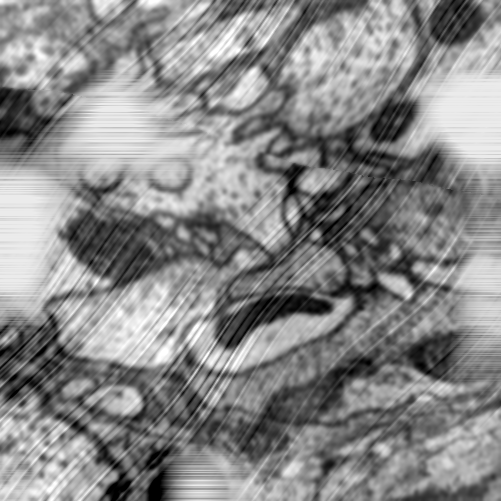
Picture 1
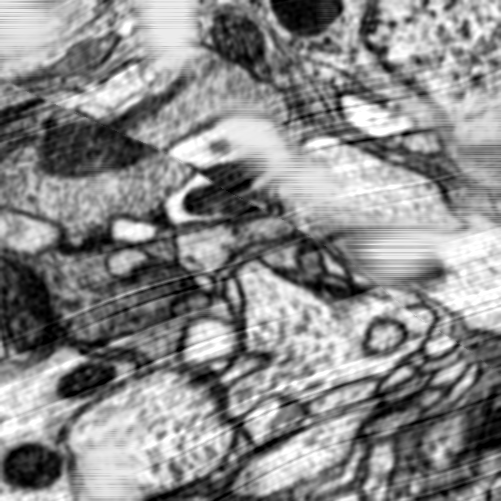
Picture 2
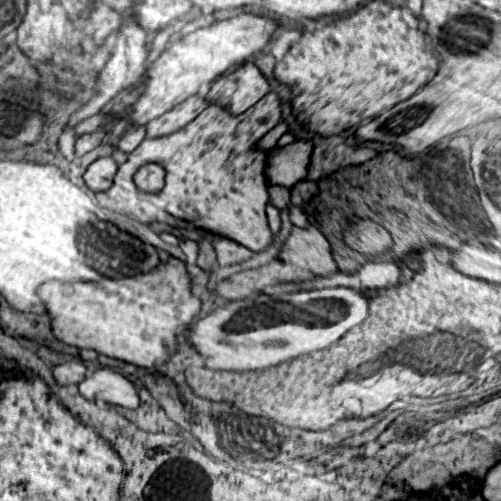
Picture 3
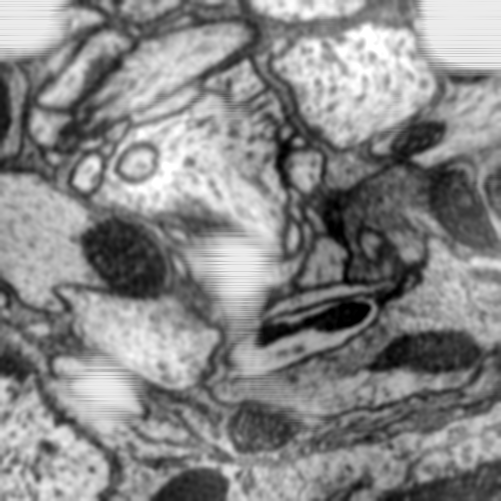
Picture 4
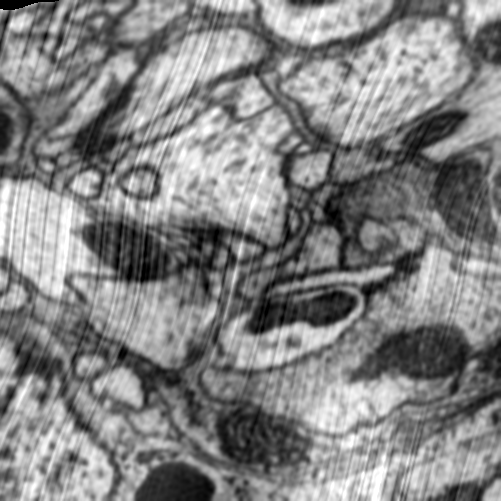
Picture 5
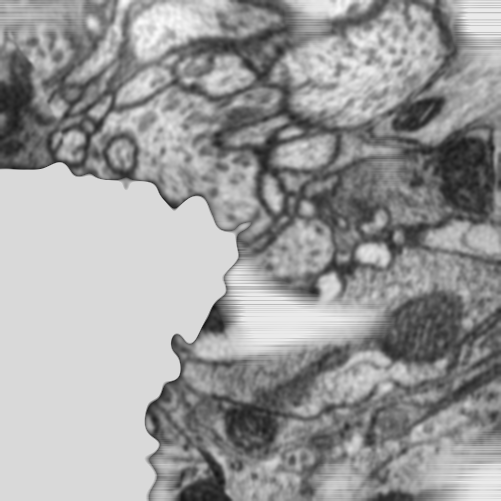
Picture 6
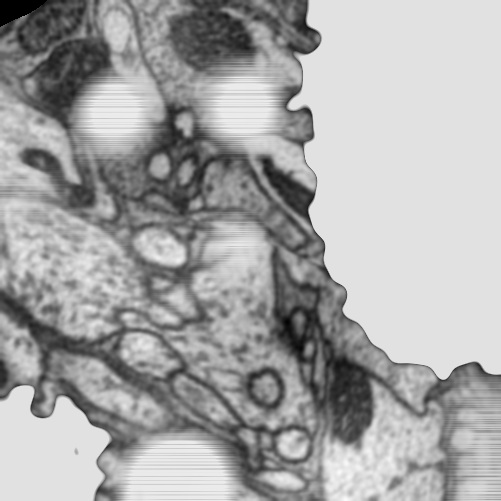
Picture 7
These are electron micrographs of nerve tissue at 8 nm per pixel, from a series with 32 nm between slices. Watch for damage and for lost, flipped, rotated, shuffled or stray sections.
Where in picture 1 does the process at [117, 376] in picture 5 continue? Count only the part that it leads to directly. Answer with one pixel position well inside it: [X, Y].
[119, 400]

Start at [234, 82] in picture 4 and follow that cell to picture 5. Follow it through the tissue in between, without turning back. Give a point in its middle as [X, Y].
[247, 97]

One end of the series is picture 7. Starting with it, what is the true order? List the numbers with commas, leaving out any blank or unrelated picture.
7, 1, 6, 2, 3, 5, 4

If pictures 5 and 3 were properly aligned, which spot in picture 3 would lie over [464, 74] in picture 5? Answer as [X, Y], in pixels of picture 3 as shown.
[431, 66]

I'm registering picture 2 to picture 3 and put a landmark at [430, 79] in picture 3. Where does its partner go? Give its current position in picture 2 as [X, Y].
[66, 424]

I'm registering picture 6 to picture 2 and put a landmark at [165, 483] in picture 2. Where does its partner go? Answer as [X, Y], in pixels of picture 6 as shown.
[354, 33]

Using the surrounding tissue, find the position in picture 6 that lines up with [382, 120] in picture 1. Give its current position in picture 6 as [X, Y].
[400, 116]

